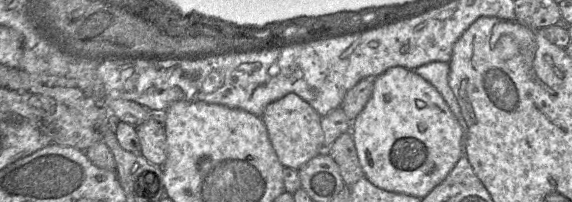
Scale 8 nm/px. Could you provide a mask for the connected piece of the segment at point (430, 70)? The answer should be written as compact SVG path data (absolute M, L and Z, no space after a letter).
M439 61L430 62L414 69L415 73L437 89L458 120L462 129L461 151L462 155L465 155L465 148L468 140L468 125L463 117L456 97L449 86L449 71L449 63Z

